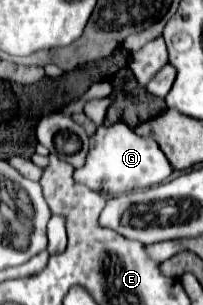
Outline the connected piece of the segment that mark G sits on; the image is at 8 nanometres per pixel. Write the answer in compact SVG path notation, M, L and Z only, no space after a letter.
M117 122L113 126L97 128L95 136L91 138L87 162L83 168L75 170L75 180L89 186L91 190L119 196L131 190L143 190L163 184L171 176L171 172L171 164L153 140L137 136L125 122Z

